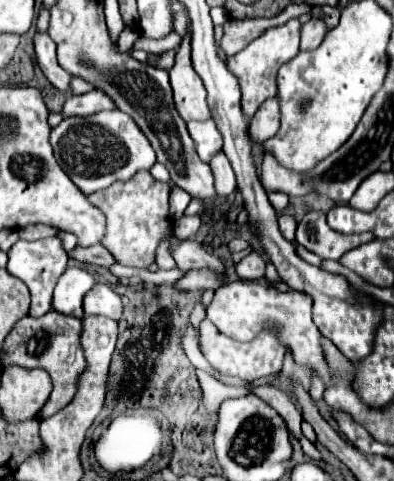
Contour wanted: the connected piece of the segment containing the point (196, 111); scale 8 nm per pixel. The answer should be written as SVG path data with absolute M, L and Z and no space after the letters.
M191 25L187 28L187 35L181 41L181 47L175 55L175 65L169 71L175 107L179 115L183 115L185 121L207 121L211 117L207 107L207 91L203 87L203 81L193 69L191 63Z

